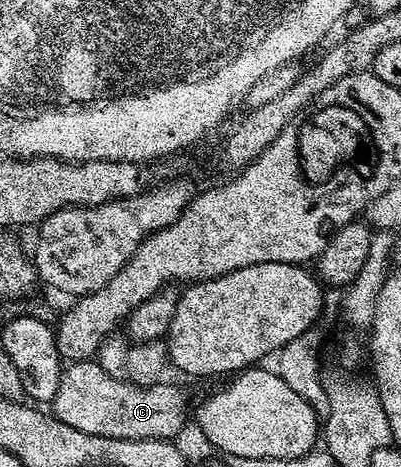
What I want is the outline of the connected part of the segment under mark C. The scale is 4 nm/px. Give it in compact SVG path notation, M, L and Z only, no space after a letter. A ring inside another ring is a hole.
M95 359L74 360L64 368L57 397L51 405L59 405L57 411L63 411L61 421L67 424L67 419L71 419L73 428L93 436L103 436L107 423L115 423L111 439L174 440L187 423L187 395L171 381L142 387L107 373ZM107 415L115 415L115 419L107 419Z

